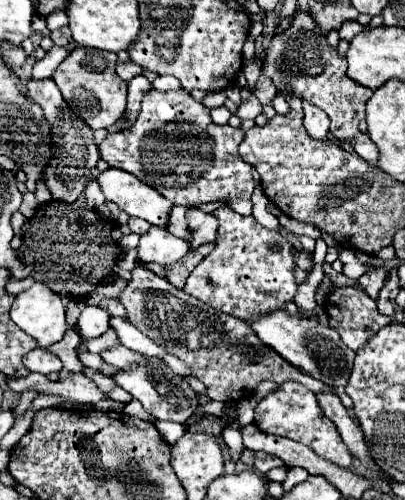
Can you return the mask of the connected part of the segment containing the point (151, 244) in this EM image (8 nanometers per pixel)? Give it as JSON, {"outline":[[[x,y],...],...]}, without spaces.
{"outline":[[[150,227],[138,245],[138,257],[142,263],[154,261],[158,265],[176,263],[180,257],[188,253],[188,243],[184,239],[174,237],[164,227]]]}

